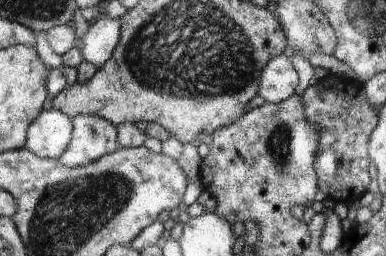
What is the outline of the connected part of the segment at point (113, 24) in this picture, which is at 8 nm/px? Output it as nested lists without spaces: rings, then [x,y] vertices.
[[[100,16],[90,22],[86,35],[81,40],[81,55],[87,63],[101,67],[121,41],[121,21],[110,16]]]

